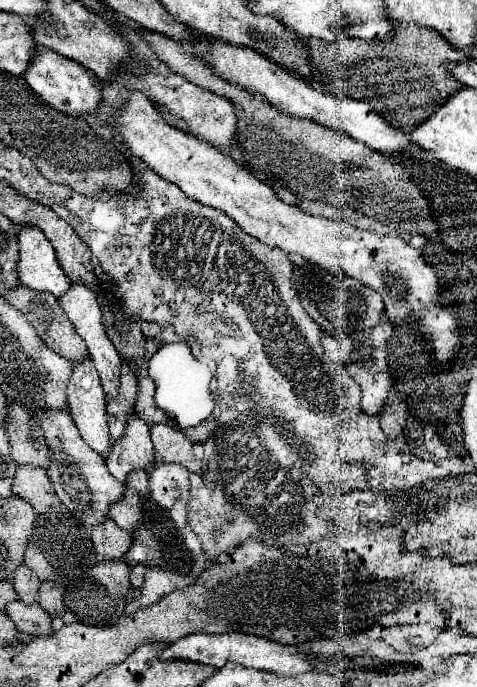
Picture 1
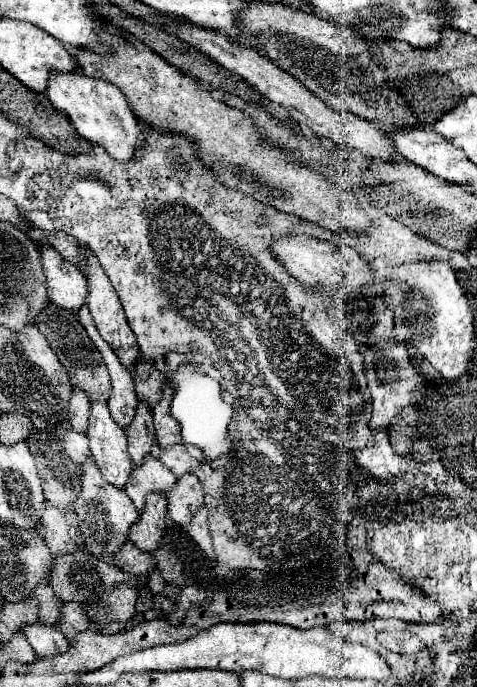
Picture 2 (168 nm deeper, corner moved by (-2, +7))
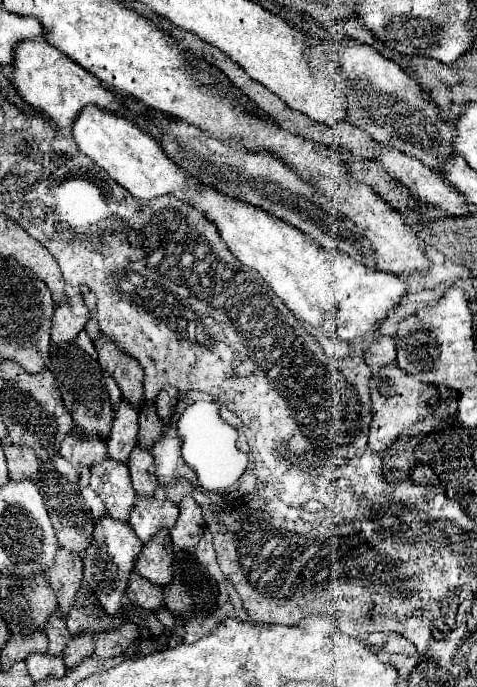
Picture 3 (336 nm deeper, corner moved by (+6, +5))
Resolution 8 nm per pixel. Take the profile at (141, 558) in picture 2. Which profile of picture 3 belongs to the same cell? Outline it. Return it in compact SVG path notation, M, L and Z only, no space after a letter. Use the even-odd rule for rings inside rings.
M137 571L129 575L129 603L131 605L141 605L143 609L155 611L157 607L163 605L163 595L161 595L161 587L153 585L151 581L145 581L145 577L141 577Z

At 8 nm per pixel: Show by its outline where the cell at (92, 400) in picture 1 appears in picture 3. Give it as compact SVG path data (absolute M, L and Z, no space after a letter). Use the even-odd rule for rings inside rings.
M105 457L91 469L89 487L101 497L111 517L121 521L129 519L129 511L137 493L133 493L127 465L121 465L121 461Z

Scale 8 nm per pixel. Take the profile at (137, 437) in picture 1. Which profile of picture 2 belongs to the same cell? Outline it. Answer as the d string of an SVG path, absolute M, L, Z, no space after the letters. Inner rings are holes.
M147 455L141 467L133 469L133 475L129 477L129 483L125 487L129 499L133 505L137 505L137 511L141 513L147 503L147 495L151 493L169 493L177 483L177 477L153 455Z

